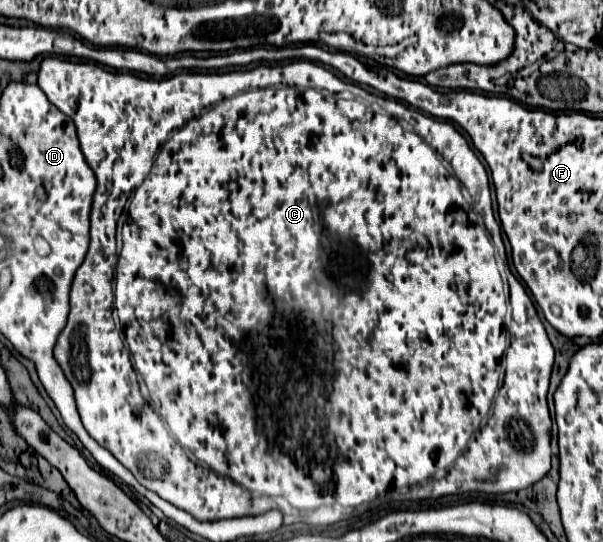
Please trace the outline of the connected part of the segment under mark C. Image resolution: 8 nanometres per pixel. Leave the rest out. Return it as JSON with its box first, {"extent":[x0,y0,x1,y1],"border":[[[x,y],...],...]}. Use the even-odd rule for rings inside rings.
{"extent":[38,56,554,526],"border":[[[48,56],[40,64],[38,86],[44,90],[48,100],[62,114],[66,114],[68,118],[74,120],[78,140],[80,140],[80,148],[84,152],[88,166],[94,170],[94,176],[96,176],[96,190],[94,190],[92,210],[90,210],[90,222],[92,222],[90,224],[90,250],[88,250],[82,266],[76,270],[76,276],[74,276],[74,282],[72,282],[72,292],[70,292],[70,306],[72,306],[70,316],[68,316],[68,324],[64,326],[64,330],[58,336],[58,342],[56,342],[56,348],[54,348],[54,358],[60,364],[64,376],[72,382],[74,400],[76,400],[82,424],[88,430],[88,434],[100,446],[110,450],[112,456],[122,466],[126,466],[142,486],[146,486],[148,490],[154,490],[160,498],[176,504],[176,508],[186,510],[188,514],[192,514],[198,520],[210,522],[210,520],[222,520],[222,518],[252,516],[252,514],[260,514],[260,512],[266,512],[266,510],[278,509],[283,514],[283,524],[289,526],[291,524],[286,524],[286,514],[310,512],[310,510],[318,510],[322,506],[340,504],[344,508],[350,508],[352,510],[351,518],[361,515],[372,507],[372,502],[380,504],[382,500],[378,500],[378,496],[390,498],[390,500],[420,500],[428,499],[430,496],[440,498],[440,496],[464,494],[464,492],[504,494],[504,492],[524,490],[524,488],[532,486],[534,482],[542,480],[548,474],[550,458],[552,458],[552,450],[550,450],[552,420],[550,412],[548,412],[548,404],[546,404],[546,394],[548,394],[548,384],[550,384],[552,364],[554,364],[554,348],[548,340],[544,324],[538,318],[530,296],[526,294],[521,282],[518,279],[516,280],[515,276],[511,276],[505,246],[502,236],[500,236],[500,226],[494,220],[494,212],[492,212],[490,184],[488,184],[486,168],[482,166],[478,156],[470,150],[466,138],[450,122],[436,120],[432,116],[418,112],[418,110],[410,110],[401,101],[377,96],[364,90],[358,84],[344,82],[334,72],[309,60],[292,60],[286,66],[258,66],[258,68],[252,68],[252,70],[232,70],[232,72],[218,72],[218,74],[176,74],[176,76],[164,78],[164,80],[152,80],[152,78],[148,80],[148,78],[140,78],[140,76],[134,76],[134,74],[128,74],[128,72],[126,74],[112,74],[112,72],[106,72],[104,68],[100,68],[96,64],[88,64],[88,62],[70,62],[70,60],[62,60],[62,58],[56,58],[56,56]],[[400,120],[408,122],[412,126],[412,130],[402,128]],[[128,200],[130,200],[128,221],[124,224],[122,252],[118,256],[116,254],[116,224],[118,224],[118,218],[120,218]],[[500,275],[502,278],[514,277],[514,280],[508,280],[509,302],[512,306],[512,310],[508,314],[508,326],[506,326],[506,296],[504,296],[504,290],[502,290]],[[188,452],[192,452],[200,462],[206,462],[206,466],[200,466],[194,460],[190,460]]]}

